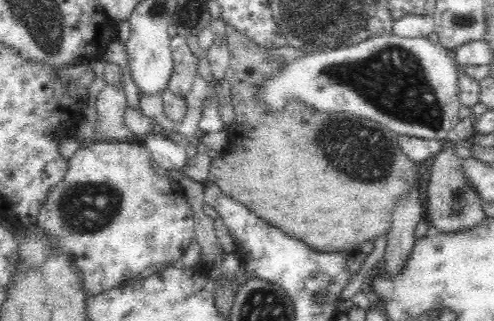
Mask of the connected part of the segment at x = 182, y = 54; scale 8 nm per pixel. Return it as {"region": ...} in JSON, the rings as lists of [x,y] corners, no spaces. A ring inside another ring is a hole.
{"region":[[[172,33],[171,48],[173,59],[173,72],[169,78],[168,88],[185,99],[191,92],[193,80],[197,76],[197,56],[191,53],[187,38]]]}

